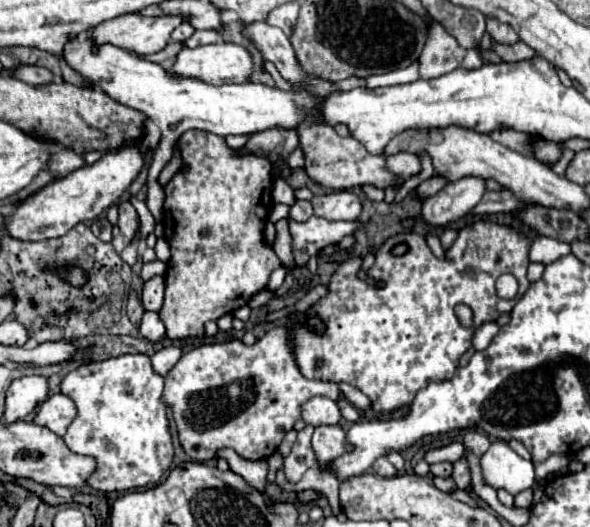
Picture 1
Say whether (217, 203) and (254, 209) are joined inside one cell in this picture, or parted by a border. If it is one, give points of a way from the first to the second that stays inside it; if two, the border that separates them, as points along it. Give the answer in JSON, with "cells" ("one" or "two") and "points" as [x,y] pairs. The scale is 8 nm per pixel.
{"cells":"one","points":[[235,215]]}

